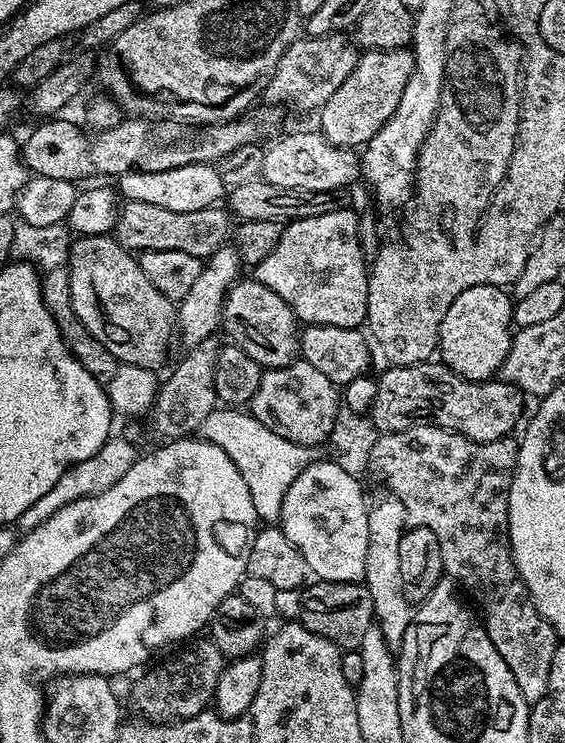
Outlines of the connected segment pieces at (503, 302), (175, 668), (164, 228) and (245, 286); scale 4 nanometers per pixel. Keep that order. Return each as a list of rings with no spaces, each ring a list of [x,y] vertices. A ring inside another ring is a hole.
[[[499,284],[470,286],[470,290],[462,290],[462,294],[450,302],[450,310],[446,310],[442,318],[439,359],[450,370],[454,370],[454,374],[467,380],[493,379],[510,353],[514,335],[513,303],[513,297]]]
[[[210,638],[193,639],[185,643],[177,656],[169,658],[157,668],[149,667],[144,677],[132,685],[130,704],[137,708],[139,715],[149,722],[166,724],[173,720],[194,718],[213,703],[218,678],[226,663],[222,650],[214,646]],[[152,668],[152,669],[151,669]],[[208,704],[208,705],[207,705]]]
[[[130,200],[120,209],[114,239],[133,254],[150,250],[182,250],[182,254],[207,258],[213,256],[219,248],[225,247],[230,236],[228,220],[230,221],[229,213],[220,206],[175,212],[162,206],[154,206],[151,202]]]
[[[241,278],[233,284],[228,292],[228,297],[224,299],[224,315],[222,317],[222,332],[228,335],[227,339],[233,344],[237,344],[254,362],[260,364],[261,369],[285,368],[287,364],[293,363],[297,359],[300,350],[300,338],[298,335],[298,321],[296,315],[290,310],[274,290],[262,286],[255,278]]]

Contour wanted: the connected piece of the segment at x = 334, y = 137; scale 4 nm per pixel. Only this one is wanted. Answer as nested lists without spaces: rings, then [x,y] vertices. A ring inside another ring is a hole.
[[[395,48],[389,52],[365,51],[354,70],[350,70],[350,78],[346,78],[346,82],[334,90],[334,98],[319,109],[319,131],[340,148],[356,150],[367,144],[378,130],[382,130],[394,110],[398,110],[402,90],[406,90],[413,70],[414,58],[408,48]]]

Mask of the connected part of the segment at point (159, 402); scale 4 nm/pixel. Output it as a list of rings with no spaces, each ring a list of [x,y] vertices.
[[[216,336],[206,338],[204,342],[198,342],[198,346],[187,349],[183,353],[184,357],[176,364],[176,369],[169,374],[168,377],[163,377],[162,383],[159,385],[156,394],[156,403],[152,405],[150,413],[150,421],[152,420],[152,428],[158,435],[164,436],[165,441],[183,440],[191,437],[204,423],[213,419],[214,413],[218,408],[216,399],[216,363],[218,362],[218,354],[222,347],[221,341]]]

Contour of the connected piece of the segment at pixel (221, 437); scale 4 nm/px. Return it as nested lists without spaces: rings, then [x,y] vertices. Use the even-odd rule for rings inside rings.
[[[251,414],[244,416],[220,416],[214,420],[216,436],[214,443],[222,446],[226,454],[232,456],[232,461],[239,464],[242,478],[248,482],[250,502],[256,504],[256,492],[264,492],[264,488],[280,488],[280,484],[288,488],[298,474],[302,474],[305,464],[314,459],[311,447],[295,444],[289,440],[281,440],[278,434],[270,430],[270,426],[257,424]]]

